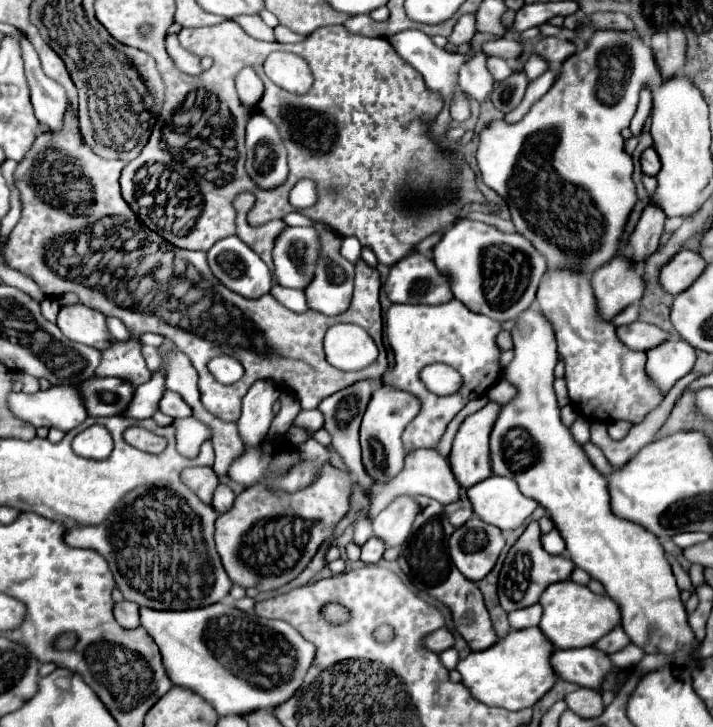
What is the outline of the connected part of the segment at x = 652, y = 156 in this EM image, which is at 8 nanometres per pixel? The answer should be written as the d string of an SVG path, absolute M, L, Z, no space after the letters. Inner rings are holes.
M646 148L640 156L640 164L642 164L642 172L648 176L656 176L660 170L660 160L654 148Z

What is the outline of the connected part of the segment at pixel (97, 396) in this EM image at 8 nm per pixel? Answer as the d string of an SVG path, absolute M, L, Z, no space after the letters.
M90 378L76 384L86 398L88 416L116 416L122 414L134 396L134 388L120 378Z

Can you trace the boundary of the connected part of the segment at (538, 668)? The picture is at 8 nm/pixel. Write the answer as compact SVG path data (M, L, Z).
M540 628L512 630L506 638L482 652L470 652L458 662L456 670L462 674L462 684L470 690L472 698L488 706L506 710L522 710L534 706L556 682L556 674L550 666L550 654L554 646L544 638Z

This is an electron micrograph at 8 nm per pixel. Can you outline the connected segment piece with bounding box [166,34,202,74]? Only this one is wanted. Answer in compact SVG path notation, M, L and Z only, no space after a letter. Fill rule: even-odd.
M170 34L167 36L166 50L178 70L182 70L186 74L200 74L202 72L200 58L194 58L194 54L190 54L188 50L184 50L178 44L178 34Z

